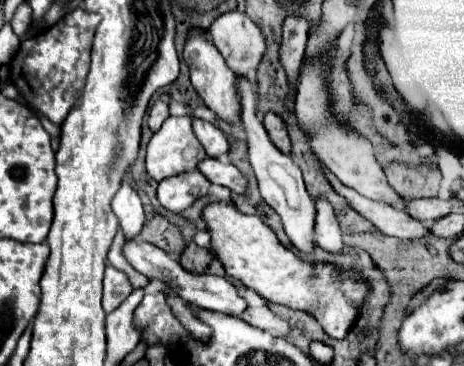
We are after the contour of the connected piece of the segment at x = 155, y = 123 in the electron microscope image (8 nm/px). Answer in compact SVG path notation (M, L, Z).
M161 94L161 96L153 102L153 106L151 106L151 110L149 110L149 120L147 120L147 124L149 124L151 132L157 132L157 130L161 128L161 124L163 124L165 118L169 118L169 94Z

